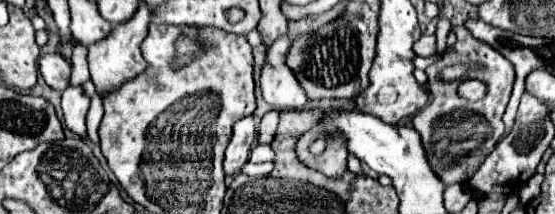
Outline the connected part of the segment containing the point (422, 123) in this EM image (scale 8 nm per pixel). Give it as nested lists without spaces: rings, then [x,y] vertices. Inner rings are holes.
[[[452,25],[452,33],[458,37],[456,45],[444,51],[442,61],[434,63],[432,67],[426,69],[430,77],[430,91],[432,91],[432,103],[424,107],[420,113],[414,115],[412,125],[422,137],[422,145],[428,157],[428,163],[432,165],[434,173],[440,177],[440,181],[448,187],[454,183],[466,183],[476,169],[482,165],[482,161],[490,155],[494,145],[500,141],[504,135],[504,123],[502,115],[506,111],[510,93],[512,93],[512,83],[514,83],[514,67],[512,63],[496,53],[490,45],[484,45],[482,41],[476,41],[464,25]],[[458,63],[478,63],[482,69],[476,69],[468,73],[468,77],[476,77],[488,85],[488,95],[482,101],[468,103],[456,97],[456,85],[458,81],[444,81],[440,77],[442,69],[448,65],[458,65]]]

